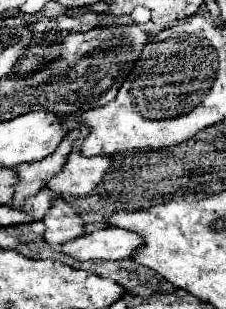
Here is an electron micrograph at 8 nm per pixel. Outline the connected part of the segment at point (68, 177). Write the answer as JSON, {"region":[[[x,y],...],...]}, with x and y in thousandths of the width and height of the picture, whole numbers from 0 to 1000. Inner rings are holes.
{"region":[[[363,453],[301,505],[301,531],[283,531],[274,557],[257,557],[204,602],[248,628],[319,628],[319,634],[389,634],[434,589],[451,589],[460,563],[496,537],[496,505],[372,505]]]}

